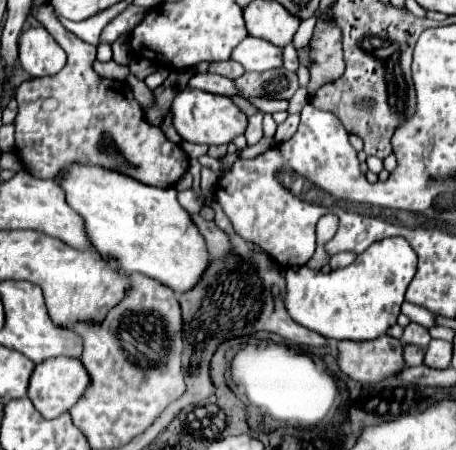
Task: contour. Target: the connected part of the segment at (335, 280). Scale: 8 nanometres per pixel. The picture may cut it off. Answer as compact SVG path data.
M403 237L381 239L343 269L319 273L307 265L287 269L285 305L289 315L303 327L327 339L369 341L381 337L397 323L405 291L415 277L417 255Z

